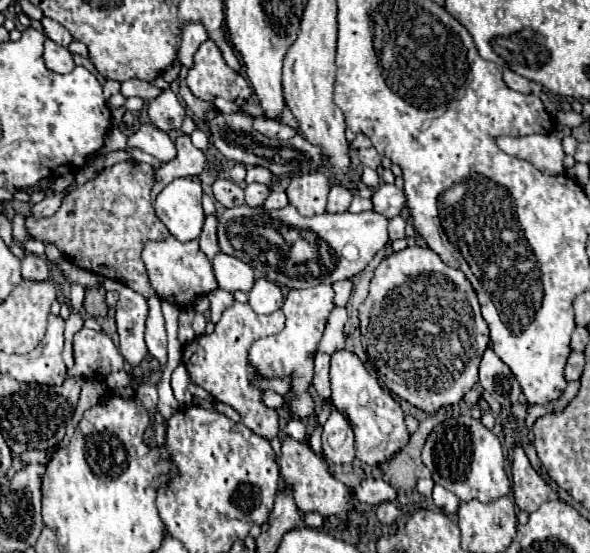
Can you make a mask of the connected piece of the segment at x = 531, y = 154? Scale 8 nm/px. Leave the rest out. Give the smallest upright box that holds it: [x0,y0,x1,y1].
[496,134,564,174]

